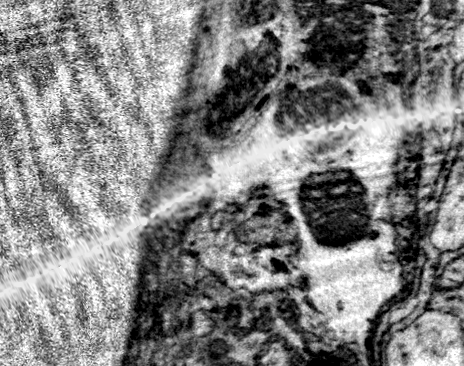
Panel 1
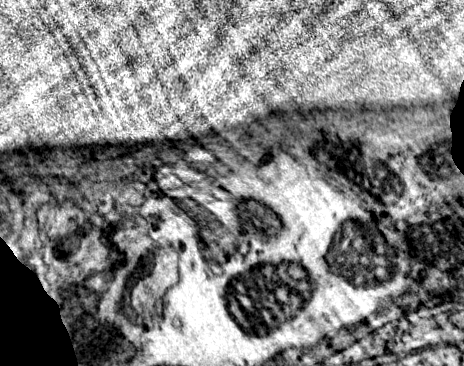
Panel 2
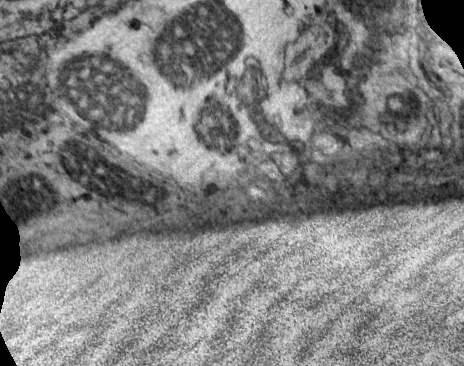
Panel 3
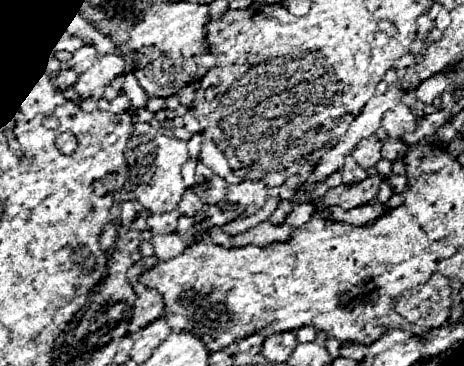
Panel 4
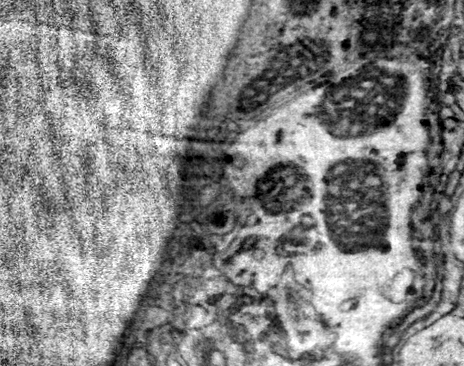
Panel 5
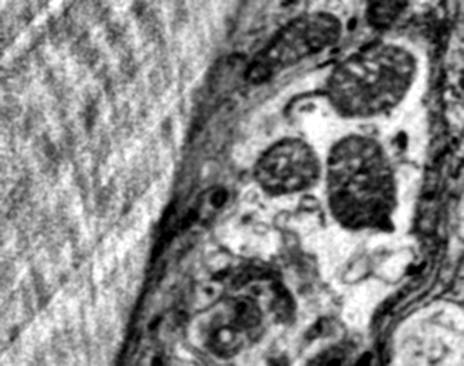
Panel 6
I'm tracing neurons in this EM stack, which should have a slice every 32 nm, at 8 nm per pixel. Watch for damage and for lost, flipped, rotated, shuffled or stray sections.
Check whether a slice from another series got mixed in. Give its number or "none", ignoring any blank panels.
4

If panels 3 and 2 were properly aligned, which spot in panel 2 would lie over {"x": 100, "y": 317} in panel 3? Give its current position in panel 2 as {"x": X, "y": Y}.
{"x": 374, "y": 30}

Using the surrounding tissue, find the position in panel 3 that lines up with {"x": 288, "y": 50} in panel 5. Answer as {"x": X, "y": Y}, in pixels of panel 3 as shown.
{"x": 84, "y": 183}

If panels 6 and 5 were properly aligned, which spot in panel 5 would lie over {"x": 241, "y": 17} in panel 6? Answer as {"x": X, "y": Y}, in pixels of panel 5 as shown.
{"x": 242, "y": 42}

